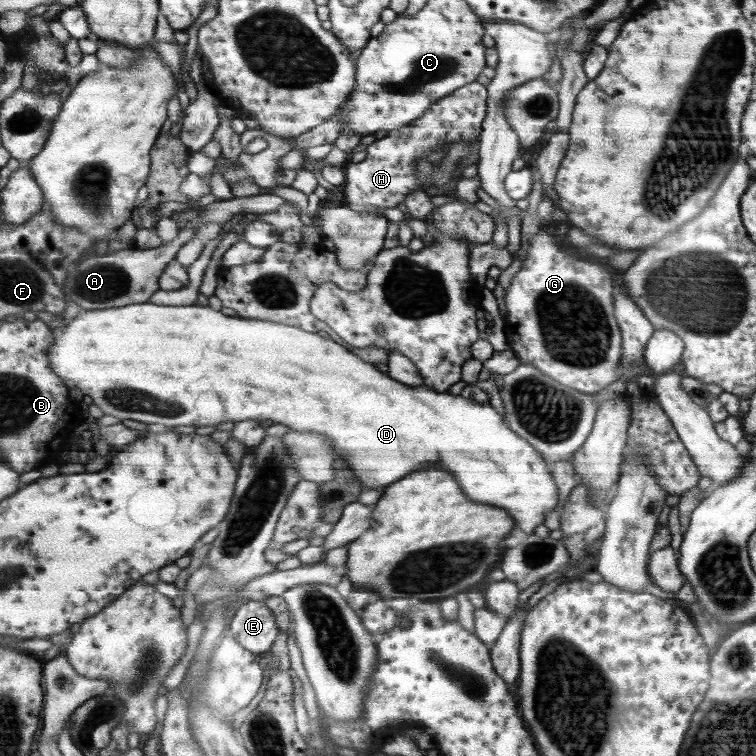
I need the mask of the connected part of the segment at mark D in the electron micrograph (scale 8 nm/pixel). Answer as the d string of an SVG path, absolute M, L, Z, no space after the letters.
M146 301L140 304L131 304L114 310L90 310L84 312L82 316L76 316L70 320L64 330L59 330L60 337L52 342L48 358L51 359L52 370L68 382L68 386L78 388L78 392L86 394L92 398L92 402L108 416L116 416L120 420L137 420L145 422L150 428L156 424L164 424L168 428L182 424L182 426L208 426L208 424L220 424L220 422L238 422L238 420L258 419L262 421L272 421L288 425L294 431L314 431L326 435L333 443L335 452L340 460L346 460L349 470L356 474L359 482L364 484L365 489L384 490L392 483L407 477L410 472L417 472L418 468L426 468L428 464L438 464L438 467L456 474L460 486L463 490L468 490L468 498L496 504L508 510L509 515L515 519L516 526L526 534L534 533L535 528L544 524L547 514L550 514L556 507L556 486L554 480L548 472L546 462L538 456L538 451L534 450L526 439L516 434L502 416L490 405L489 402L478 402L472 398L464 398L462 395L454 395L445 392L437 392L428 386L408 386L406 383L399 382L390 375L382 373L372 363L364 362L358 355L352 354L347 347L340 346L340 343L325 338L311 331L302 330L297 326L285 325L265 320L242 318L240 316L227 316L212 309L210 306L202 306L198 303L190 306L160 306Z

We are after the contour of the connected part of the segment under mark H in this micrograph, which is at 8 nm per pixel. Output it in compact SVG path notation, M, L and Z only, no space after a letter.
M478 81L456 89L450 96L437 101L416 121L404 125L386 137L376 139L364 147L366 158L358 163L343 166L345 182L341 187L344 204L350 209L368 213L383 213L384 208L394 208L403 202L406 194L418 190L420 182L414 172L414 158L438 152L442 144L456 144L456 141L480 140L483 123L487 118L488 87Z

